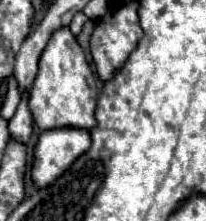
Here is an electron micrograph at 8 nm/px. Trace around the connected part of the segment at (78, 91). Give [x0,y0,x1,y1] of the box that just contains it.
[28,27,98,131]

